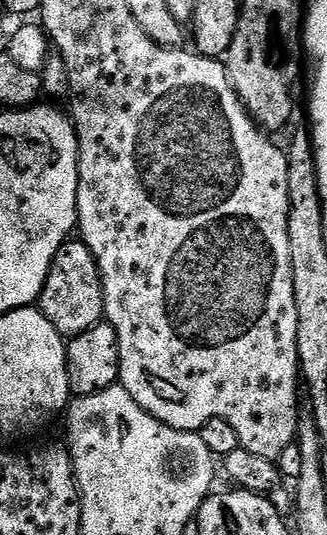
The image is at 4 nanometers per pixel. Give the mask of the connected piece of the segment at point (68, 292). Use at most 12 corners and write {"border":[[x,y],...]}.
{"border":[[62,243],[37,306],[64,337],[101,323],[91,251]]}

